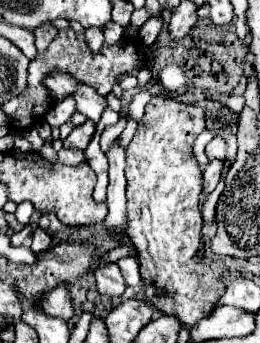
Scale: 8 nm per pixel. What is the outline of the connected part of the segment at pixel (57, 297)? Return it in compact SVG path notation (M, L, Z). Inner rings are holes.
M59 287L59 289L53 289L53 291L45 293L41 307L45 309L47 315L63 317L63 319L71 319L73 311L75 311L73 309L73 297L71 297L67 287Z

